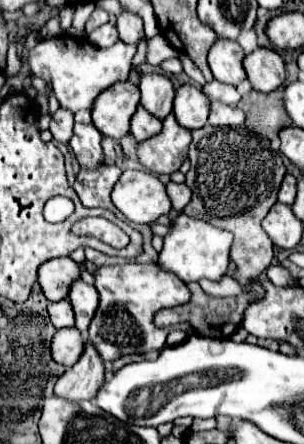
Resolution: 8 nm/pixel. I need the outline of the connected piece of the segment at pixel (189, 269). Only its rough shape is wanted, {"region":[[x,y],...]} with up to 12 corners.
{"region":[[185,213],[159,267],[185,283],[219,281],[233,235]]}

